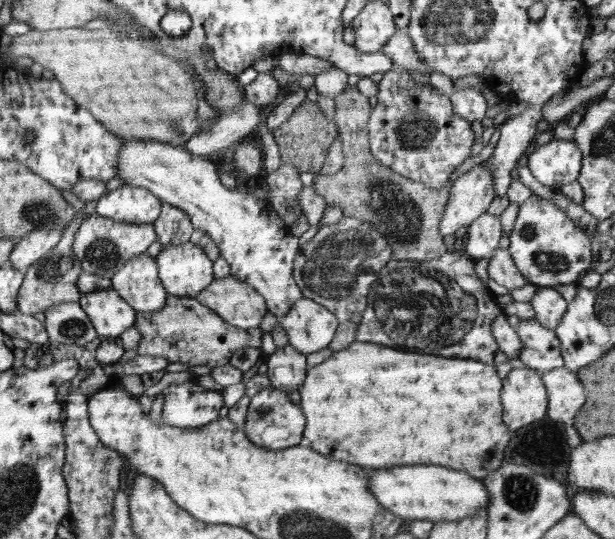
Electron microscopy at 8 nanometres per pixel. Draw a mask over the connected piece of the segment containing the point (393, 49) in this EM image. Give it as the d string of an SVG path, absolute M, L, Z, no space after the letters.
M400 30L395 32L383 46L383 53L391 58L398 68L418 70L429 76L433 73L432 68L424 66L416 52L411 39L409 39L409 34Z

